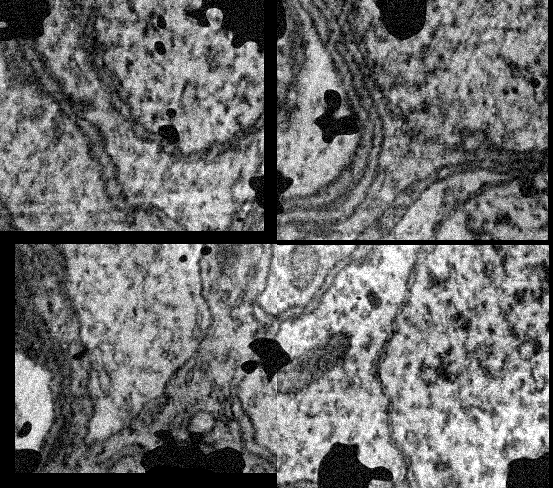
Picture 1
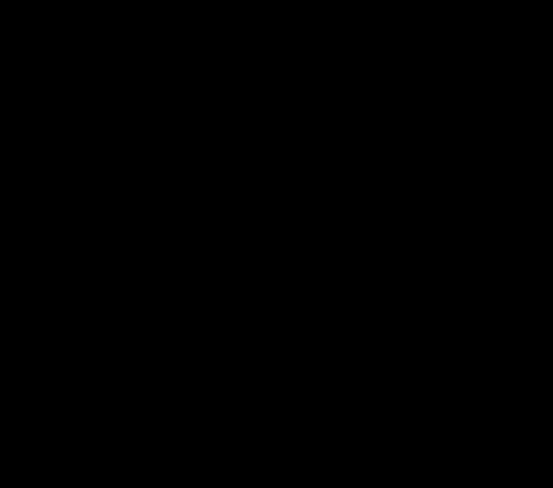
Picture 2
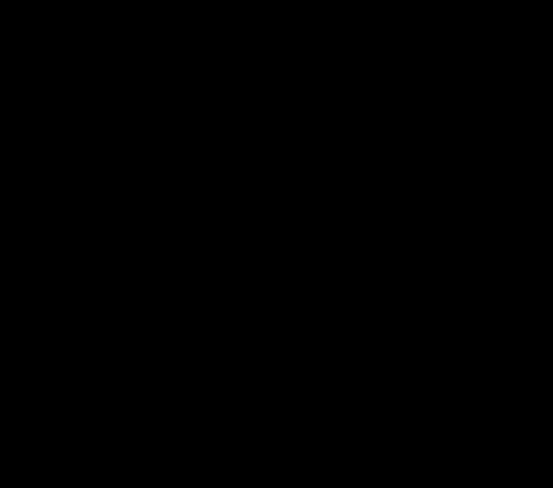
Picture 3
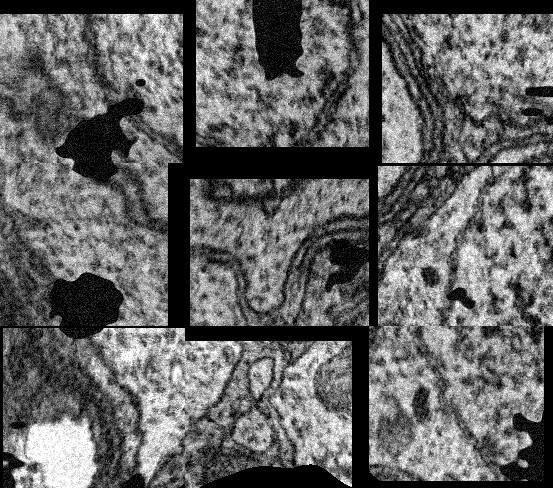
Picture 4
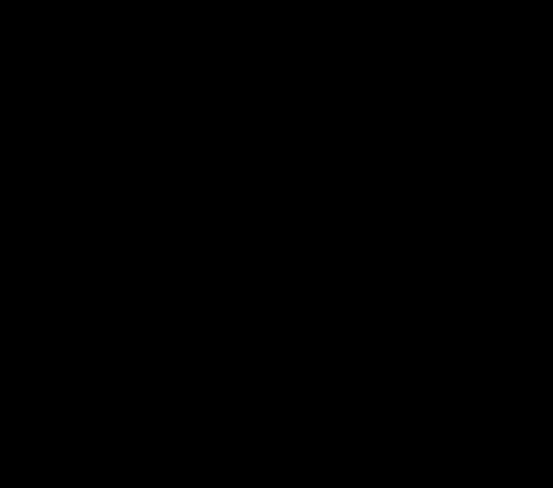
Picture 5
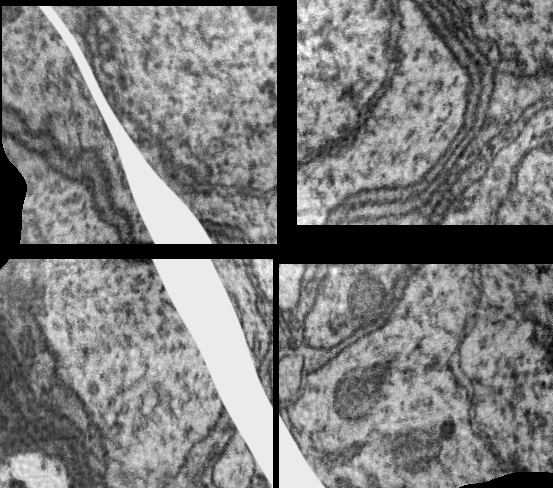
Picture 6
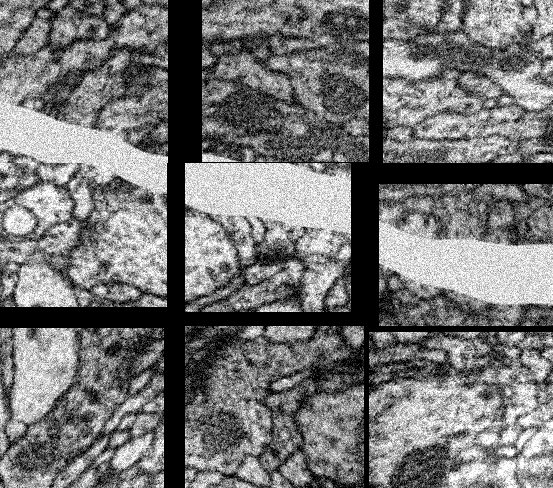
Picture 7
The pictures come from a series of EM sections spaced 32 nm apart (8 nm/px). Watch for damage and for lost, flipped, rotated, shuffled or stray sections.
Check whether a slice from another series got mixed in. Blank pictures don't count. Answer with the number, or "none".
7

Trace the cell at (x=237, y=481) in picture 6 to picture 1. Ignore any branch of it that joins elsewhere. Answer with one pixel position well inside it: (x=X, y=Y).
(x=202, y=422)

